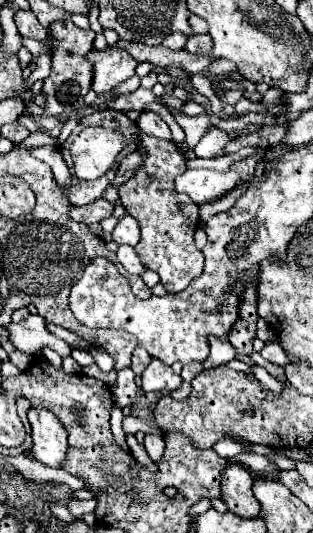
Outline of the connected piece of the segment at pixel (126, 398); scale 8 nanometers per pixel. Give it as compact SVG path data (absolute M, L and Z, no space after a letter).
M124 367L118 371L116 389L112 389L112 398L118 407L132 405L138 395L138 385L134 383L134 371L130 367Z

